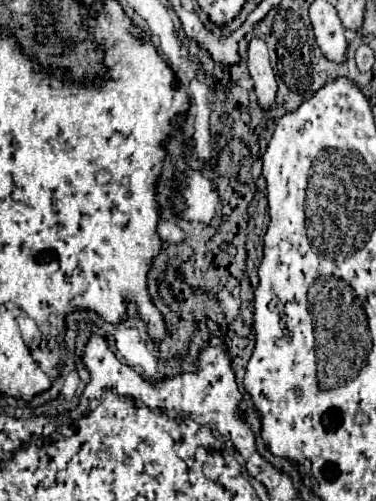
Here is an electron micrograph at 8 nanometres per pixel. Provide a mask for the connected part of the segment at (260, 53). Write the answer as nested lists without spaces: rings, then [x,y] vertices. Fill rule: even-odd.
[[[251,39],[249,43],[249,73],[255,81],[255,95],[257,103],[263,111],[275,109],[275,93],[277,93],[277,81],[275,73],[269,63],[269,53],[267,47],[261,39]]]

